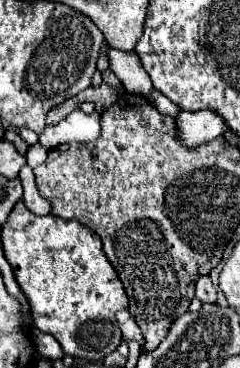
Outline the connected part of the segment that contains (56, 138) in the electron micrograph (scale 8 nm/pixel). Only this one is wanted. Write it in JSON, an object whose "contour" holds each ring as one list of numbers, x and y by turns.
{"contour":[[81,109,73,111,71,115,67,115,63,121,59,121,53,127,45,127,43,133,39,135,39,143,45,149,53,149,61,143,87,143,91,139,97,139,97,135,101,135,101,125,99,125,99,113,83,113]]}

